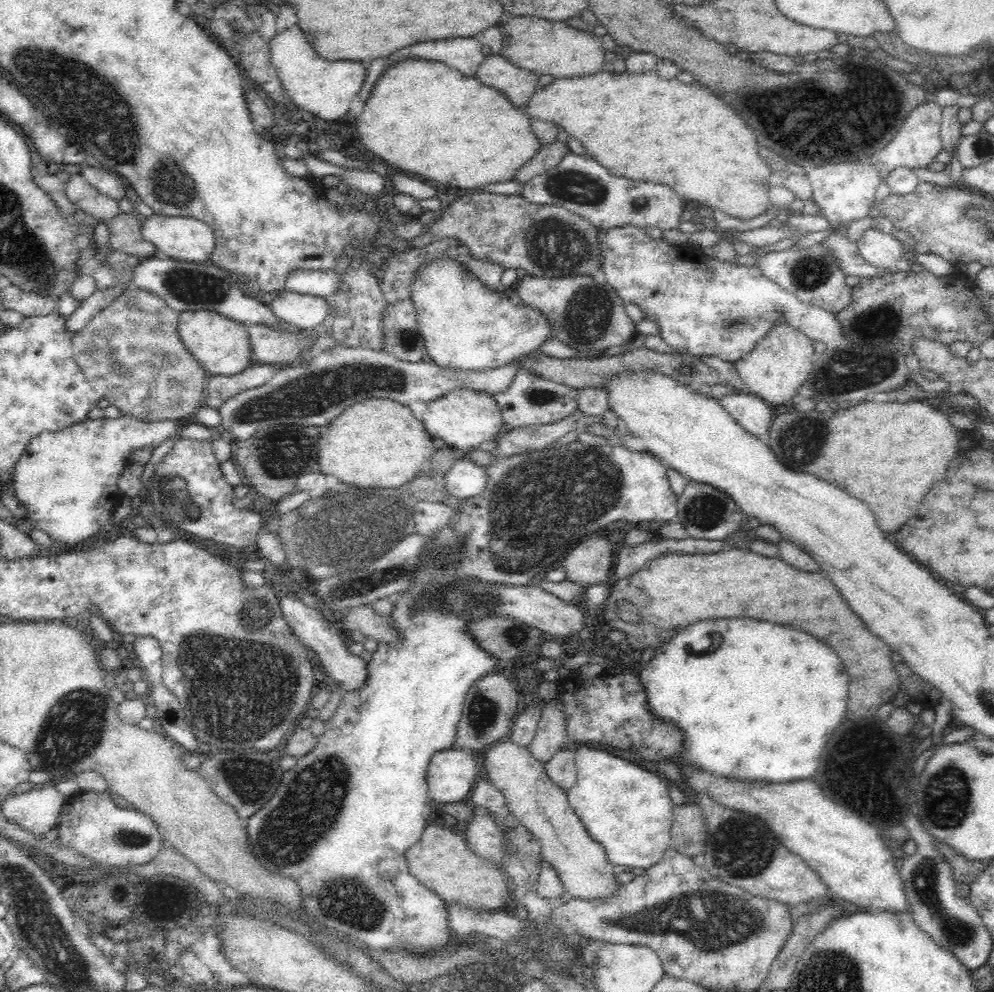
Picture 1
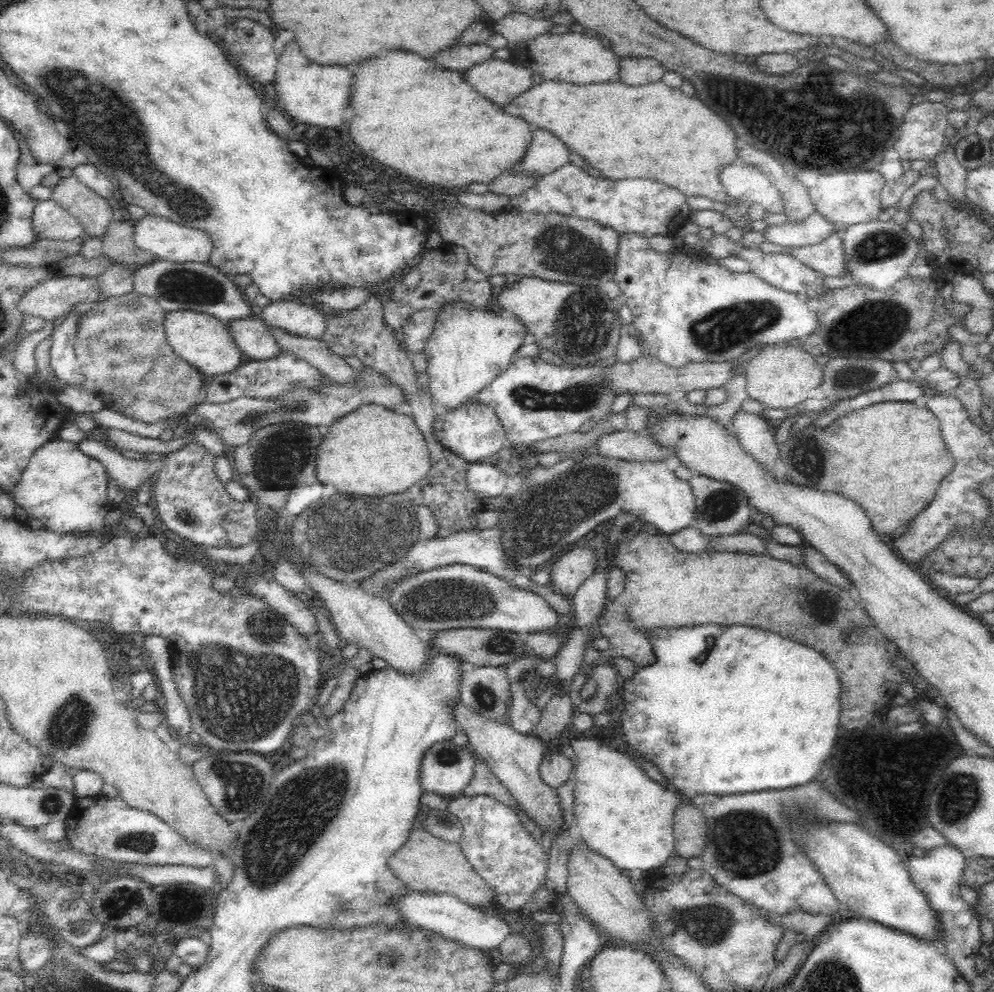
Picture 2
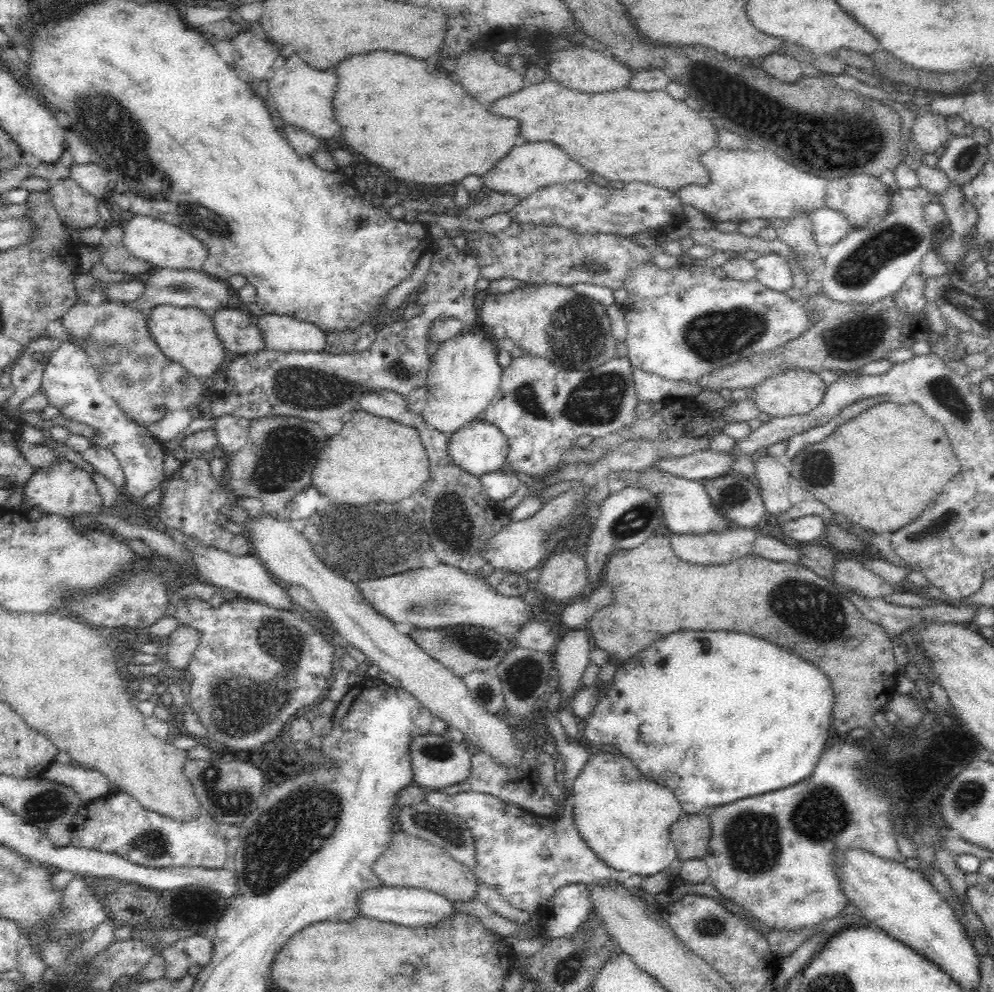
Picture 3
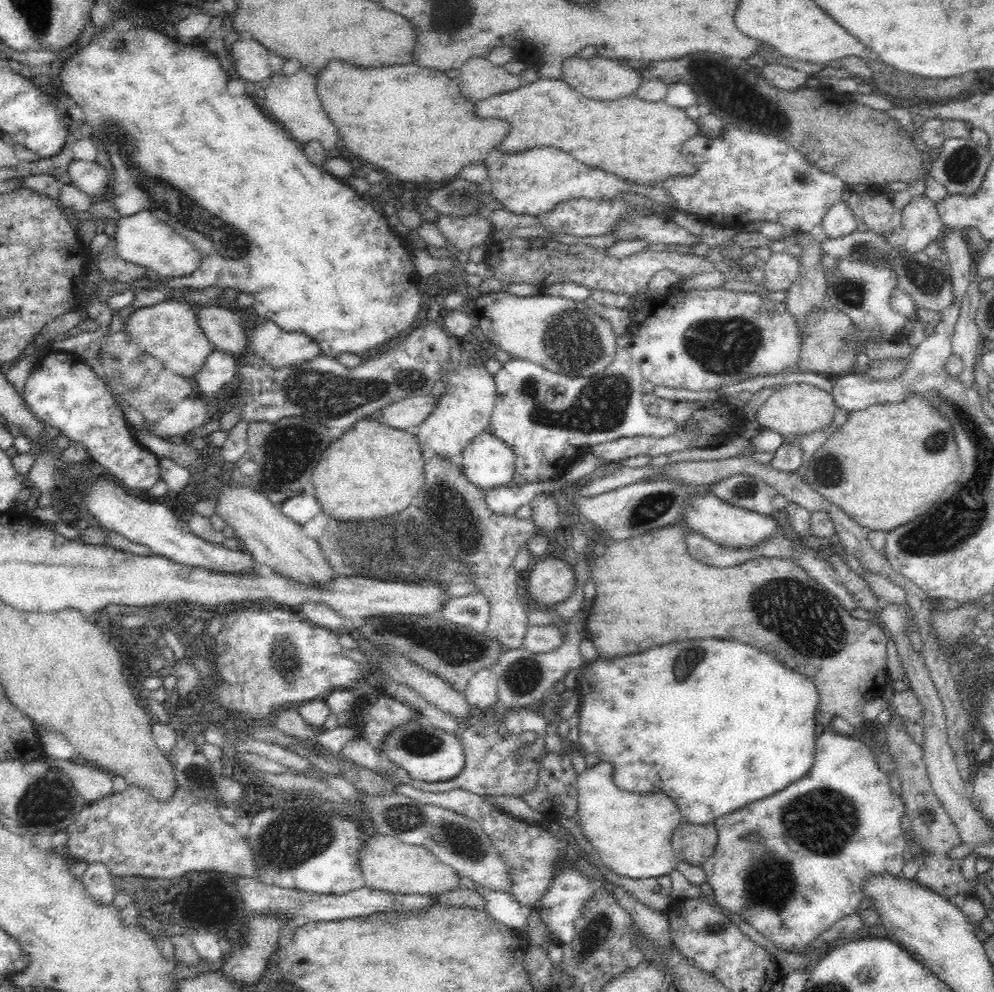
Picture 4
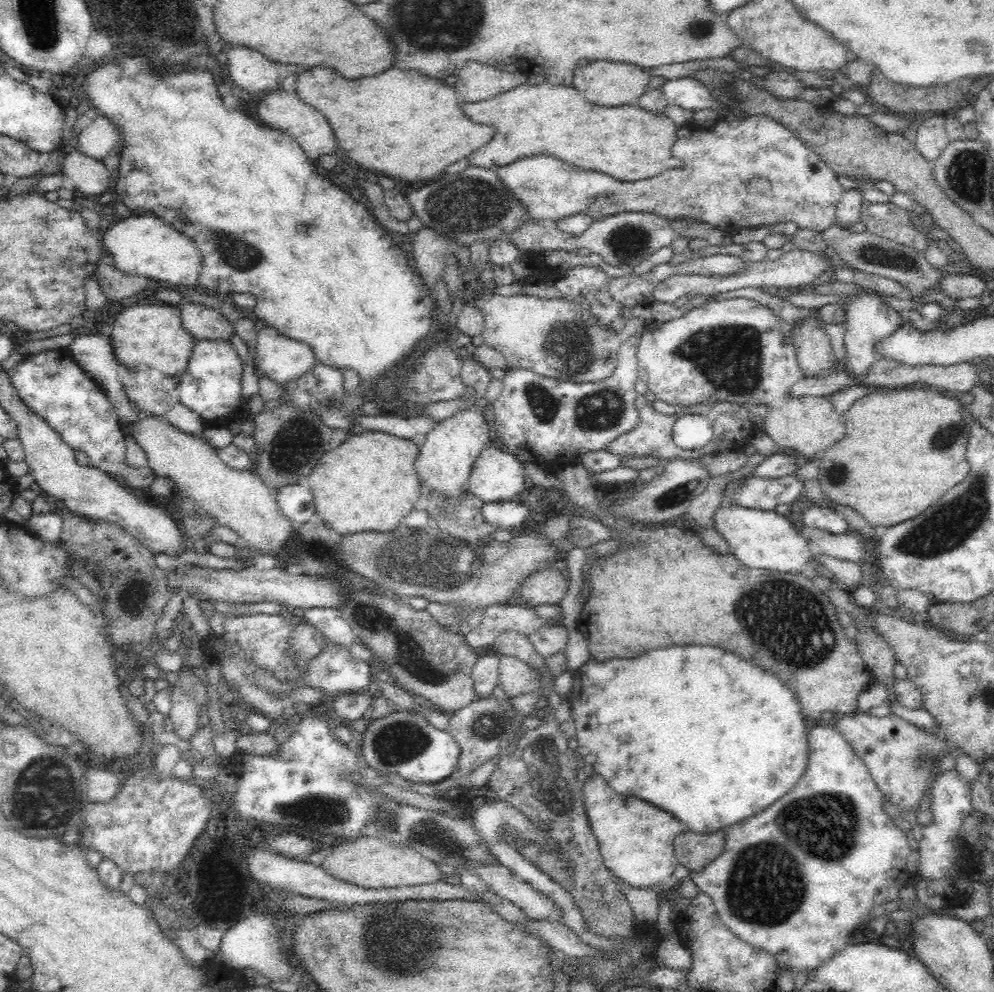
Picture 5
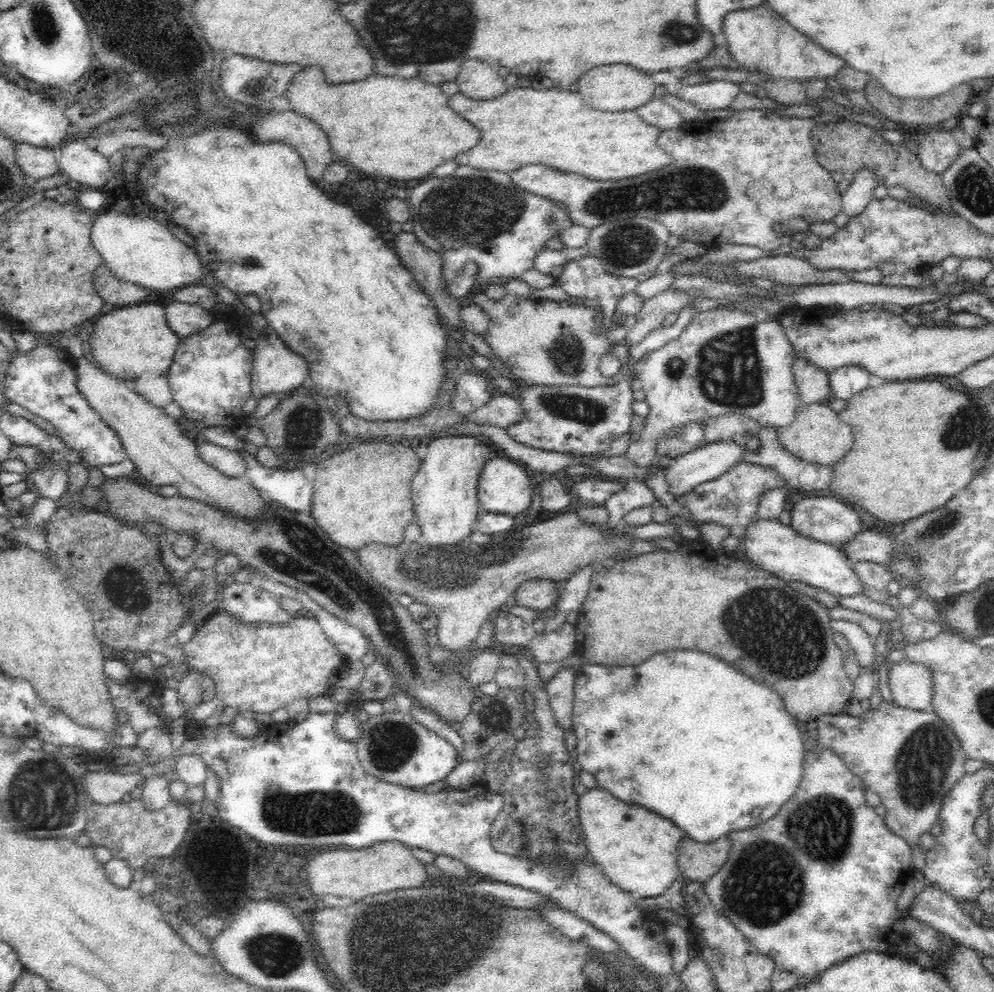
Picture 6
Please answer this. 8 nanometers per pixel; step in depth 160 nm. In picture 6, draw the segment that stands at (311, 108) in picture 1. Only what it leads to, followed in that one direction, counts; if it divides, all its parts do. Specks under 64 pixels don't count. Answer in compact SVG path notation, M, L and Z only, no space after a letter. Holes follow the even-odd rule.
M290 109L272 115L266 115L263 110L259 110L256 118L258 120L256 120L254 128L252 128L254 134L252 139L256 143L280 142L294 147L304 161L308 179L318 182L322 178L322 172L332 162L332 152L330 152L330 144L328 144L326 136L324 136L324 131L320 129L318 124L302 115L297 115Z

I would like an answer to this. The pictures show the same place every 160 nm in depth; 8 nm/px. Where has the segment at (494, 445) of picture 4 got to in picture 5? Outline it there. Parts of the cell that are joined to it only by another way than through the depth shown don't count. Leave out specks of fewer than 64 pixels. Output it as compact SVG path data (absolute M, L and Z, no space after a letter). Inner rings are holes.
M488 446L472 468L468 491L483 503L517 500L524 489L523 464L504 449Z

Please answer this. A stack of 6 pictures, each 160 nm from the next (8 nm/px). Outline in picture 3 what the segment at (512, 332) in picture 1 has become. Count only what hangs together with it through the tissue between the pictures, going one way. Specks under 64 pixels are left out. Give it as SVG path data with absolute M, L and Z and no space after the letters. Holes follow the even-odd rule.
M462 332L441 344L431 356L427 376L428 403L421 414L427 428L449 438L468 424L476 422L487 411L496 397L503 371L496 361L497 352L492 338L478 334Z

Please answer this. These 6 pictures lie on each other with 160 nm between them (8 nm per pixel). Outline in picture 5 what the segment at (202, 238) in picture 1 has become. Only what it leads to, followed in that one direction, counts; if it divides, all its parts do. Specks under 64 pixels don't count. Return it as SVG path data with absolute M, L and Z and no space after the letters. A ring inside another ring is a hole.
M136 215L130 218L118 217L102 234L103 246L107 254L112 255L114 266L118 270L134 276L142 276L147 279L155 279L171 285L195 286L198 282L202 266L202 256L192 240L176 232L167 222L154 215Z

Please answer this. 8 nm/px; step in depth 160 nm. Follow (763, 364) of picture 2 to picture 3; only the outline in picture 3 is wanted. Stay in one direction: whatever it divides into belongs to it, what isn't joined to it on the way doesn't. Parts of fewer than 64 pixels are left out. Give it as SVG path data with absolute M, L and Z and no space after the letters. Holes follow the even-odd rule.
M784 369L755 386L754 401L756 401L758 409L771 418L806 416L822 404L827 385L820 379L818 373L804 369Z

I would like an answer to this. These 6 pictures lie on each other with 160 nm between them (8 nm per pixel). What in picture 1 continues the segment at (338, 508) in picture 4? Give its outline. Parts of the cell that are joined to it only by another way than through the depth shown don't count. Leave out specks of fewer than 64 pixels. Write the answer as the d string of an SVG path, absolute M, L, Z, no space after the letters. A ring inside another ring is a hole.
M370 398L346 408L328 426L320 429L320 434L318 474L326 477L325 484L329 484L329 490L336 486L338 480L358 488L398 488L410 483L410 480L424 470L436 449L433 445L435 440L427 434L423 422L412 415L410 408L386 398Z

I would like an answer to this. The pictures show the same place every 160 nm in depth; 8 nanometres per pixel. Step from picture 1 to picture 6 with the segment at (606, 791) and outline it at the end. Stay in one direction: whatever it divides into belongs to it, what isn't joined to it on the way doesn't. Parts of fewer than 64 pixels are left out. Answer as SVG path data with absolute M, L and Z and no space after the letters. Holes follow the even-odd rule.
M597 786L586 789L583 794L577 796L577 805L580 829L584 835L588 856L600 866L604 875L616 884L616 887L630 893L634 901L661 896L673 882L681 878L677 850L686 834L672 821L658 816L656 812L648 812L646 808L640 808L637 804L624 803Z

